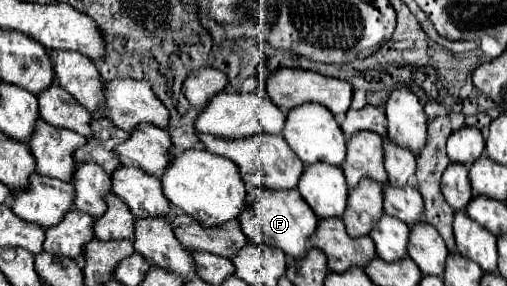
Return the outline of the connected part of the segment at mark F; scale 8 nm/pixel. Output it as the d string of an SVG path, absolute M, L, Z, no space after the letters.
M256 187L246 197L246 207L238 217L242 229L246 225L246 235L254 243L268 243L282 249L286 255L300 259L308 251L308 237L314 233L318 217L310 205L302 199L298 189L266 189Z

